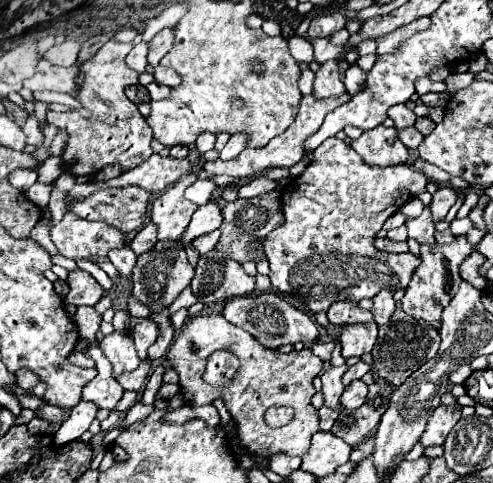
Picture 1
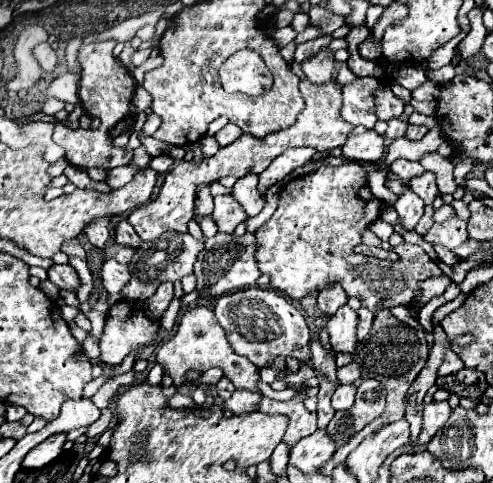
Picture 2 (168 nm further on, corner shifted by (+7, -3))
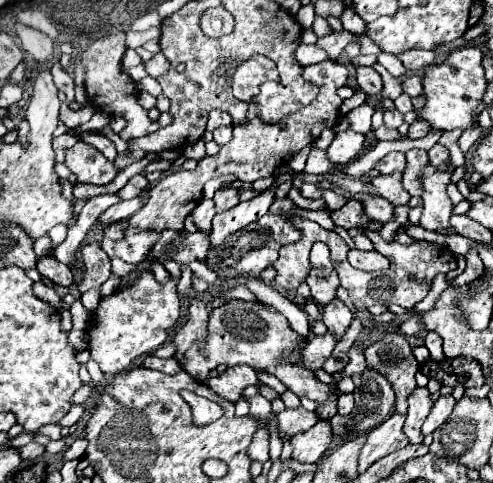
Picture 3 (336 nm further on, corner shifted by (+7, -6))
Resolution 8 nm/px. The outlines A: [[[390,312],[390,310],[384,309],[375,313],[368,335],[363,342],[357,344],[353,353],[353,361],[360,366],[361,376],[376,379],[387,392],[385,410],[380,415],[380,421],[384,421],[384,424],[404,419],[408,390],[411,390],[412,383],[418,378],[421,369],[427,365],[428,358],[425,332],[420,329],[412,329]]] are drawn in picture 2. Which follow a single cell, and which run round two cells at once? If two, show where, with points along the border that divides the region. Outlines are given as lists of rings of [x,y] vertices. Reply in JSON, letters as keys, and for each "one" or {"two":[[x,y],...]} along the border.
{"A":"one"}

